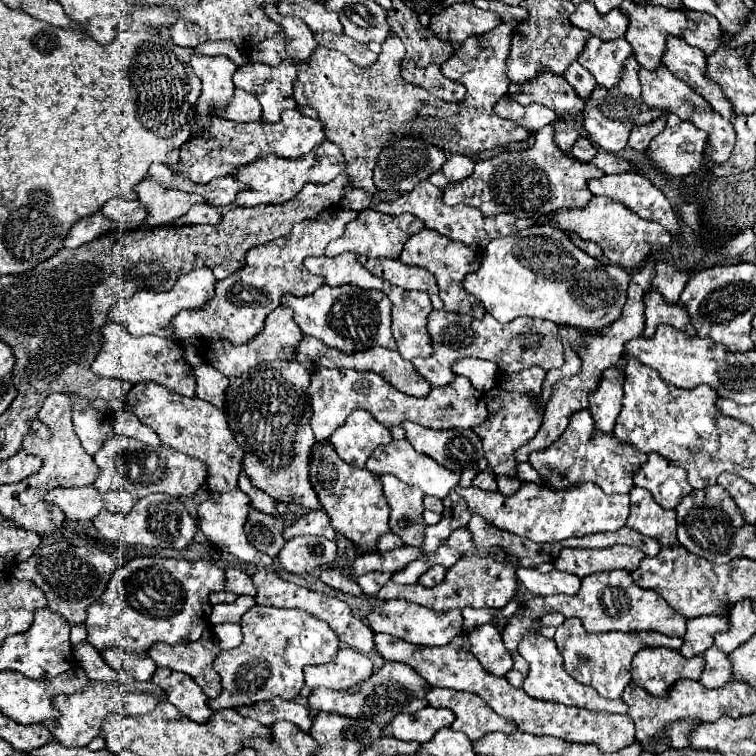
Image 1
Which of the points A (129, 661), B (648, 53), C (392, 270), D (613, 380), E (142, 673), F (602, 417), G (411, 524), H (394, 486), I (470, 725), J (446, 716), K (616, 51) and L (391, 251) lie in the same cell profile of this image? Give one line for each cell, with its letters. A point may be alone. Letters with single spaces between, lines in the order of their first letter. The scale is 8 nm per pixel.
A E
B
C
D F
G H
I
J
K
L

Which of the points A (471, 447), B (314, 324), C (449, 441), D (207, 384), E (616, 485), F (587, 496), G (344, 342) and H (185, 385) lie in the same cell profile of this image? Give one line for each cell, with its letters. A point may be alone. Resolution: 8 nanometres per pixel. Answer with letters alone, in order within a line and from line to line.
A C
B G
D
E
F
H

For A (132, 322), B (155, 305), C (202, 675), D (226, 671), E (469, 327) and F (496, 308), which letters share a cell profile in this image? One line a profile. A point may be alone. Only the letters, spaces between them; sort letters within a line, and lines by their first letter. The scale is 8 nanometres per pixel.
A B
C
D
E
F

